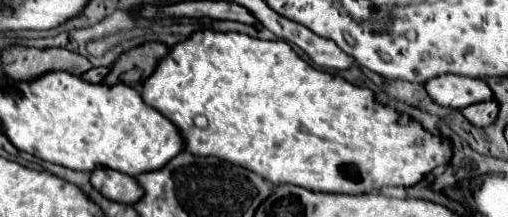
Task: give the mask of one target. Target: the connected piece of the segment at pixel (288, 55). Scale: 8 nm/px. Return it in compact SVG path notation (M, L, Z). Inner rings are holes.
M213 30L195 32L191 38L187 38L185 42L179 42L177 46L171 48L171 58L167 58L167 62L163 62L163 66L159 66L159 70L155 70L155 74L151 74L151 78L147 78L147 82L143 84L141 96L149 106L153 106L163 116L171 118L171 122L175 122L175 126L181 130L187 152L191 152L195 156L217 156L217 158L223 158L231 164L239 164L239 166L263 176L265 180L269 180L275 186L277 184L295 184L295 186L307 188L311 192L335 192L335 194L339 194L339 192L343 192L343 194L369 194L369 192L377 192L385 186L409 188L409 186L415 186L417 182L421 182L423 176L427 176L433 168L447 166L453 156L453 146L449 140L445 140L441 136L433 136L411 116L399 114L391 106L379 104L375 100L375 94L369 88L353 86L341 76L313 68L303 58L299 58L293 52L293 48L283 40L265 42L265 40L257 40L247 34L237 34L237 32L227 32L227 34L213 32ZM197 118L205 118L207 126L199 128L195 124Z

